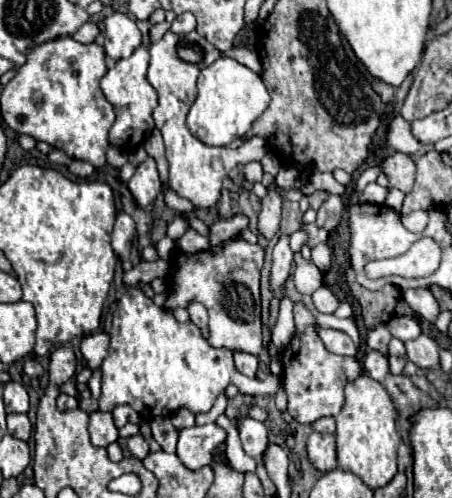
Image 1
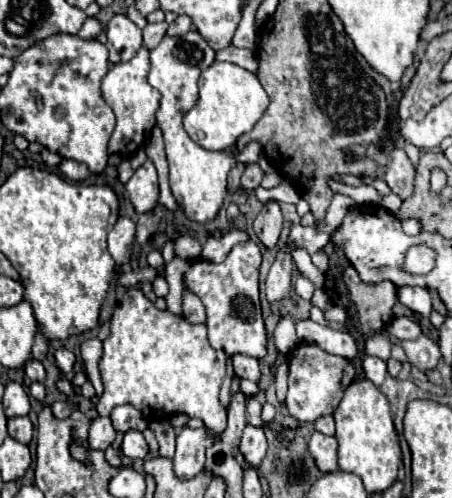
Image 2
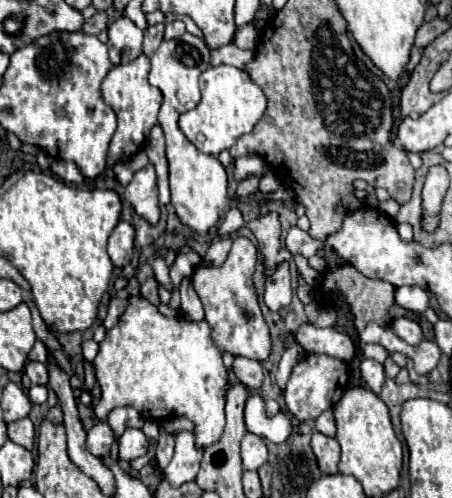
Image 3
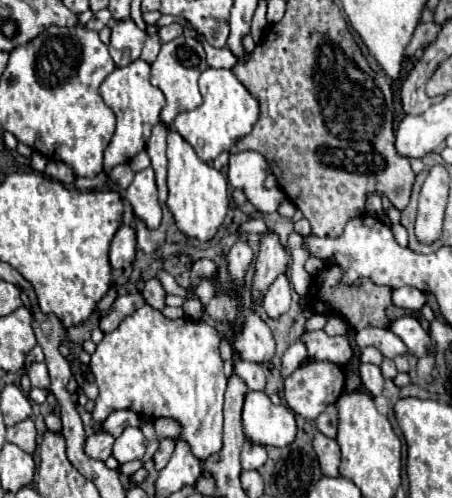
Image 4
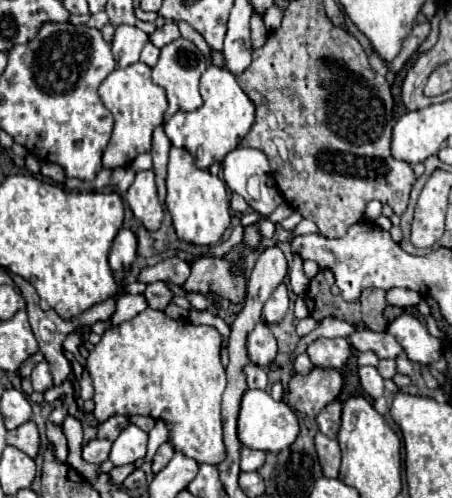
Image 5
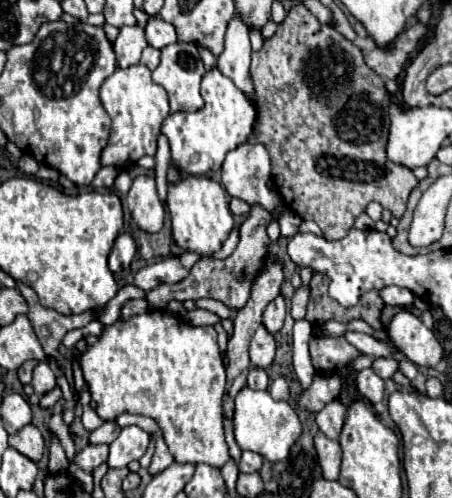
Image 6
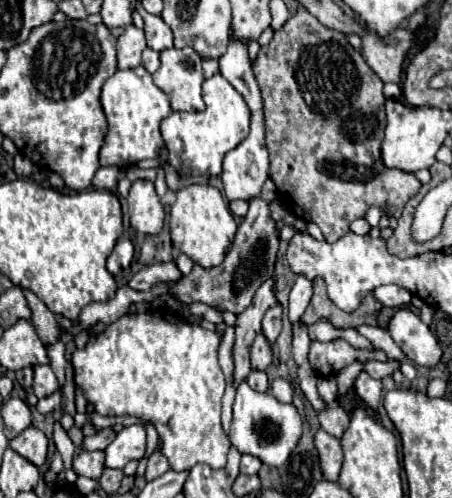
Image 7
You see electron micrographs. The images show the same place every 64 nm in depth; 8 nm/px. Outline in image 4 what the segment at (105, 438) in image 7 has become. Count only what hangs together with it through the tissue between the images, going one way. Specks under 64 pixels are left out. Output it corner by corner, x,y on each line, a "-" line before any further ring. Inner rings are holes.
116,410
116,412
112,412
112,414
106,418
106,422
102,424
102,430
108,432
110,436
118,438
124,428
128,428
128,426
138,426
138,424
140,424
140,418
138,418
134,412

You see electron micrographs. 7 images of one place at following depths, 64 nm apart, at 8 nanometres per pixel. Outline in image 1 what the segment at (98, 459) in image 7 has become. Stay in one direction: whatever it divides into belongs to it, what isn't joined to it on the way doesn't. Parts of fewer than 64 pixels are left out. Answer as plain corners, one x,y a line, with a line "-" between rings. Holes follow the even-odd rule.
92,412
90,414
90,442
94,446
106,448
118,440
118,428
114,426
110,412

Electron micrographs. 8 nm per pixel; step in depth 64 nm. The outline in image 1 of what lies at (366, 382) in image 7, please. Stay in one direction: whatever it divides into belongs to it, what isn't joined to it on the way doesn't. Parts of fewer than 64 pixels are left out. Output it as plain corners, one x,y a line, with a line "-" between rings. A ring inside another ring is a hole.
368,352
366,360
364,360
364,372
374,378
376,382
384,382
386,374
388,374
388,358
382,356
380,352

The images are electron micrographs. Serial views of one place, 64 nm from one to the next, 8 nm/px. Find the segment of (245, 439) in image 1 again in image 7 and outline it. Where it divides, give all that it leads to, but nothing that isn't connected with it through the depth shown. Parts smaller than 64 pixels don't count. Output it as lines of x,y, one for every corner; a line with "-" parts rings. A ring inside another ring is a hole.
242,456
242,462
240,462
240,472
242,474
258,474
260,470
260,460
256,460
256,456

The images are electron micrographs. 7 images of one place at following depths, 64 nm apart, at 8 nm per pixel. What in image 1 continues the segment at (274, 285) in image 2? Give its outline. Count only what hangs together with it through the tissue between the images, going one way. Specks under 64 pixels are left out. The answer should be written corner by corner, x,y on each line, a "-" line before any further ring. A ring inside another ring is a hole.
280,236
280,240
274,246
274,264
270,270
270,288
272,292
280,292
290,278
294,262
294,252
288,246
288,236

